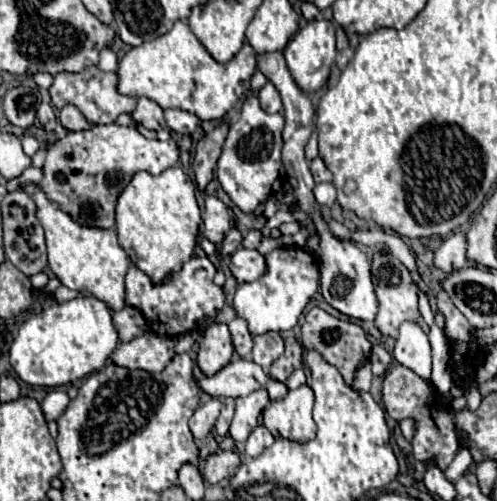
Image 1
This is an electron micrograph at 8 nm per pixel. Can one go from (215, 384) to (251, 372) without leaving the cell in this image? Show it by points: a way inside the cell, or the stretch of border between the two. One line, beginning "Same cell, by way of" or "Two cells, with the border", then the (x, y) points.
Same cell, by way of (233, 369)

